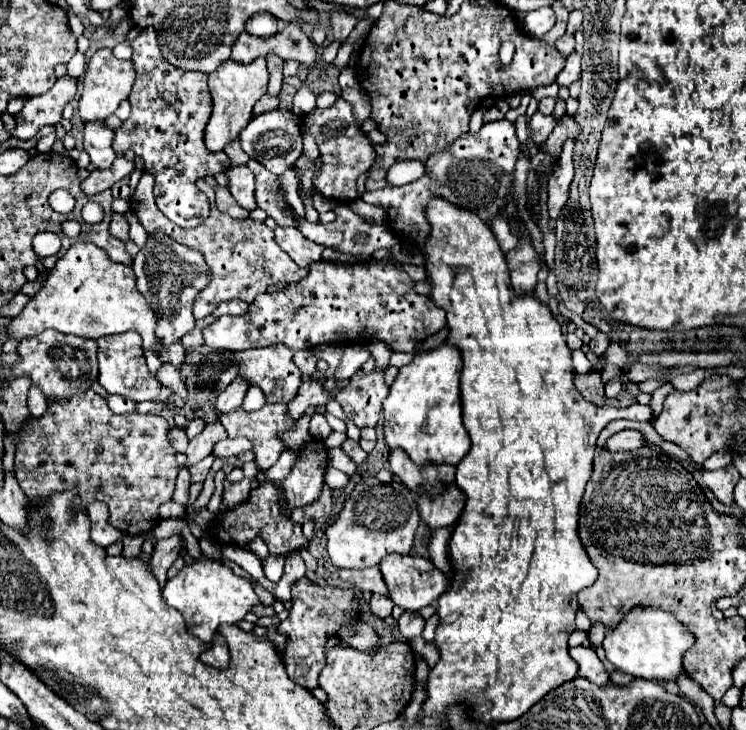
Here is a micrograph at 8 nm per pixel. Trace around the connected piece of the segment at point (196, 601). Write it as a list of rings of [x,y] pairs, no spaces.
[[[196,560],[192,566],[184,566],[174,578],[166,582],[162,596],[168,606],[176,608],[184,616],[186,630],[204,644],[210,644],[210,648],[201,654],[200,660],[214,668],[228,668],[230,660],[228,644],[218,634],[220,624],[238,624],[260,602],[246,578],[236,576],[228,566],[216,560]]]

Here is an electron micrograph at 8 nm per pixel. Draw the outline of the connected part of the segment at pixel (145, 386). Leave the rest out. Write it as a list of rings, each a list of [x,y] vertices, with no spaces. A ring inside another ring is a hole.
[[[124,332],[124,334],[112,334],[106,336],[106,352],[98,352],[98,366],[100,376],[98,382],[102,388],[106,388],[108,394],[120,394],[124,398],[144,402],[144,400],[158,400],[162,392],[162,384],[156,380],[156,376],[148,370],[142,340],[138,332]]]

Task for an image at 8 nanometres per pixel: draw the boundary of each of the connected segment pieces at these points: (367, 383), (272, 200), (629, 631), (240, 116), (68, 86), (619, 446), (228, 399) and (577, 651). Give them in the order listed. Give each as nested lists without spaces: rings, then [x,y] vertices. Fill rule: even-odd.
[[[374,370],[370,374],[356,372],[350,384],[338,392],[344,414],[358,426],[376,426],[382,412],[382,400],[388,396],[388,386],[384,384],[384,372]]]
[[[248,160],[246,164],[256,176],[256,202],[272,220],[282,228],[298,228],[298,218],[294,212],[288,212],[288,200],[284,198],[280,176],[268,172],[260,162]]]
[[[636,606],[616,628],[606,632],[602,646],[606,658],[626,674],[646,680],[676,680],[684,672],[682,654],[694,646],[694,636],[670,612],[656,606]]]
[[[260,56],[260,60],[254,60],[250,66],[244,64],[232,64],[232,60],[226,60],[216,68],[216,72],[210,74],[208,80],[210,92],[212,92],[212,116],[206,126],[206,148],[210,152],[220,152],[228,144],[240,138],[240,132],[248,126],[252,118],[252,108],[260,100],[260,96],[268,90],[268,70],[266,60]]]
[[[62,76],[56,80],[54,88],[46,94],[32,96],[24,100],[24,108],[16,114],[16,130],[14,136],[20,140],[34,138],[44,126],[52,126],[62,120],[64,107],[76,94],[76,78]]]
[[[622,430],[622,432],[616,432],[614,436],[610,436],[604,448],[608,448],[610,452],[618,452],[618,450],[622,450],[622,452],[628,450],[630,452],[630,450],[642,448],[644,444],[646,444],[646,438],[644,438],[642,432],[638,432],[638,430]]]
[[[234,378],[232,384],[230,384],[230,386],[216,398],[216,404],[214,404],[216,414],[226,414],[226,412],[238,408],[238,406],[242,404],[242,400],[244,400],[246,388],[248,388],[248,386],[244,384],[244,380]]]
[[[586,646],[570,648],[570,656],[578,662],[580,676],[588,678],[590,682],[594,682],[598,686],[608,682],[608,672],[592,648],[586,648]]]

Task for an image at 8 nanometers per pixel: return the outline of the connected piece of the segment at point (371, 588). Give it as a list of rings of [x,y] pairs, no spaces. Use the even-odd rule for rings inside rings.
[[[378,566],[362,568],[362,570],[340,570],[338,574],[342,580],[346,580],[352,588],[356,588],[360,592],[372,592],[372,594],[386,594],[388,592]]]

